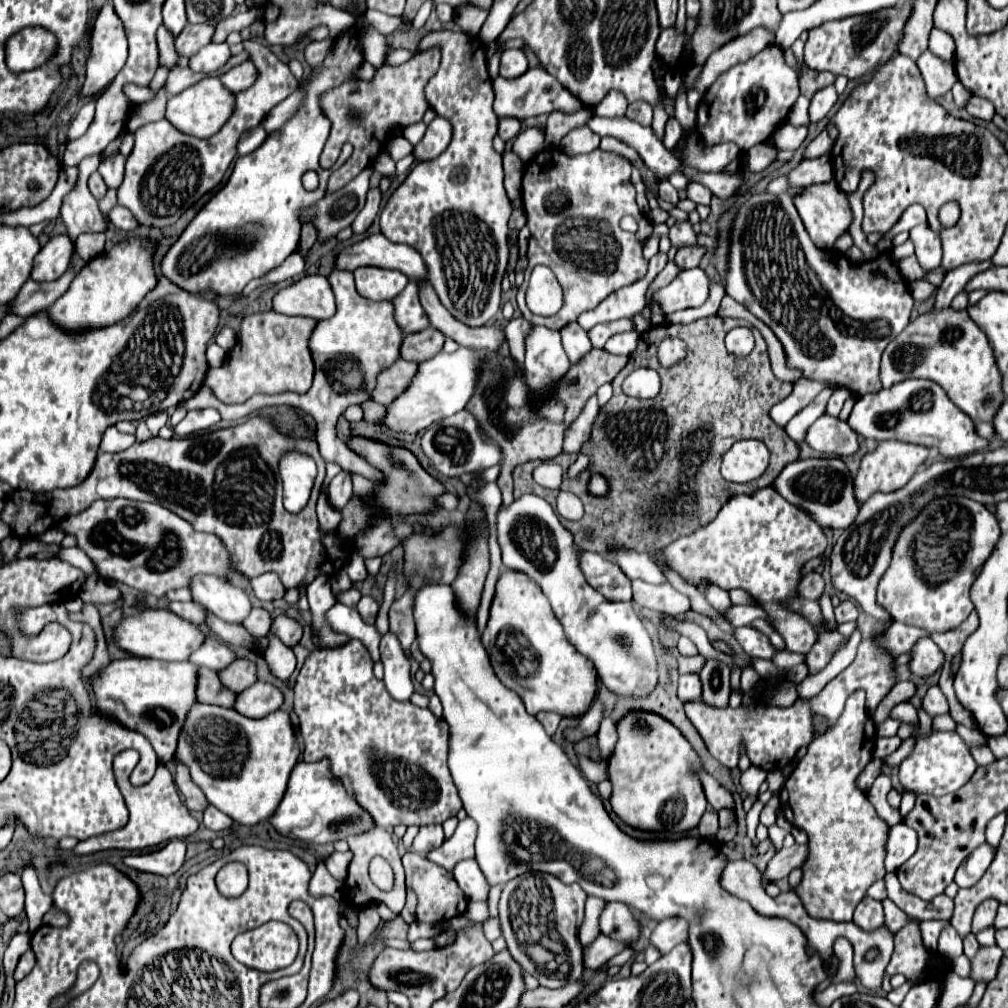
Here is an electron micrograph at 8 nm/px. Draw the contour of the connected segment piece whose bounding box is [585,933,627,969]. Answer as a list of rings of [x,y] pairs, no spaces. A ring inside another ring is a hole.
[[[599,933],[597,939],[585,949],[585,965],[587,969],[599,969],[603,963],[607,963],[611,957],[621,953],[627,947],[627,943],[617,941],[605,933]]]

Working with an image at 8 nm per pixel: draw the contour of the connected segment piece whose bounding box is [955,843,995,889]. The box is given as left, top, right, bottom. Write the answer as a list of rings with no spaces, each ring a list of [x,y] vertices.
[[[983,843],[983,847],[975,849],[975,853],[971,853],[971,857],[967,857],[967,861],[963,861],[963,865],[957,869],[955,883],[963,889],[973,887],[983,877],[983,873],[991,865],[993,857],[995,857],[993,849],[987,843]]]

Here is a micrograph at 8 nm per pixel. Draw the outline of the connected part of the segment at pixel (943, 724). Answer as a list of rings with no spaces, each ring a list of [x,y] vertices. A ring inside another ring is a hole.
[[[945,713],[945,715],[939,715],[933,719],[933,729],[935,731],[955,731],[957,723],[951,719],[949,713]]]

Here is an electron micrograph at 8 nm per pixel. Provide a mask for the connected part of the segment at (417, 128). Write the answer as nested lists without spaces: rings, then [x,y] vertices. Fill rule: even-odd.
[[[413,123],[413,125],[409,125],[409,127],[405,127],[403,129],[403,137],[409,141],[409,143],[417,143],[421,137],[423,137],[423,133],[425,133],[425,123]]]

